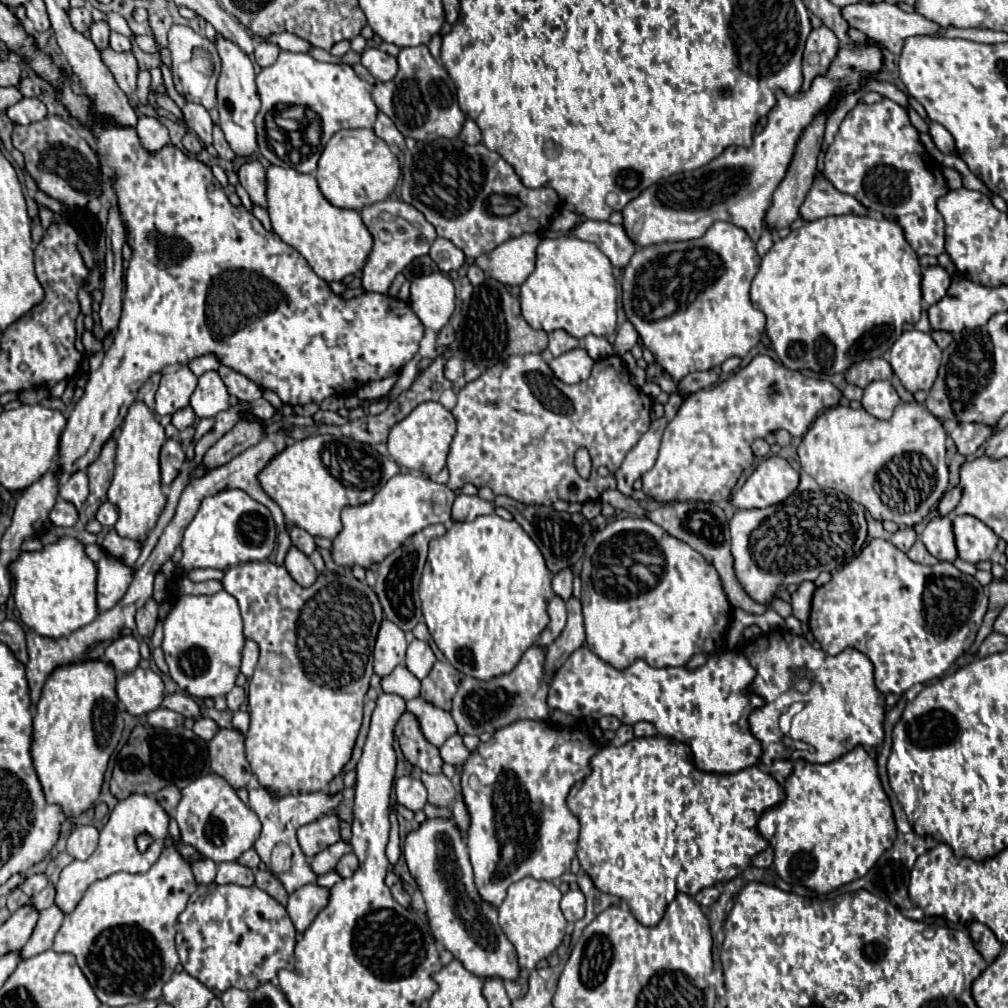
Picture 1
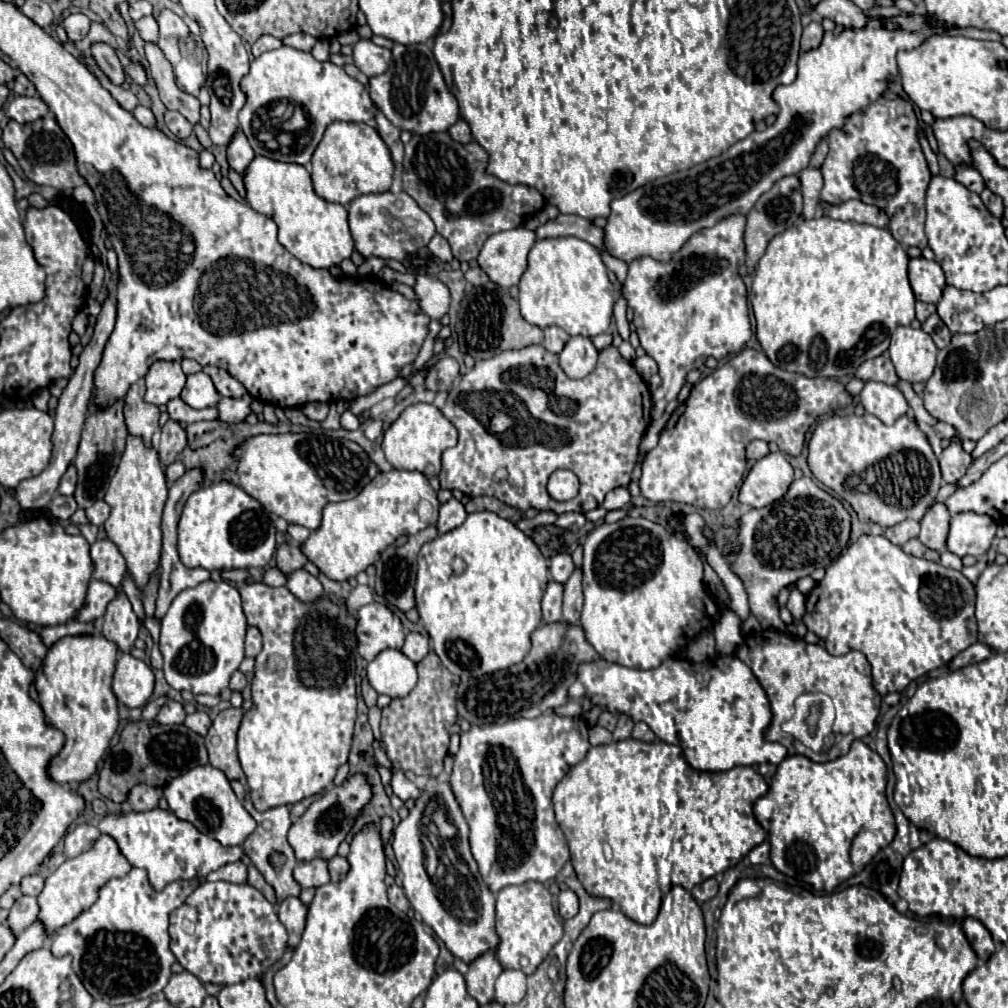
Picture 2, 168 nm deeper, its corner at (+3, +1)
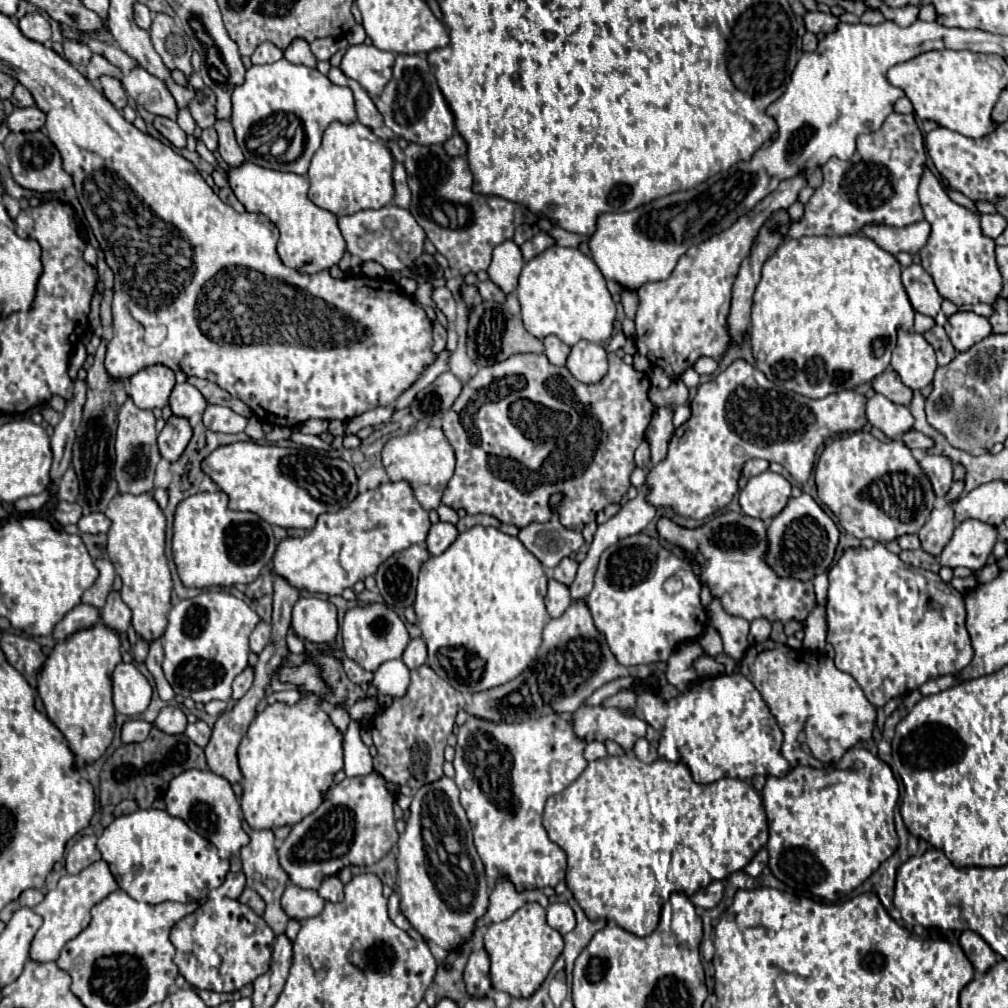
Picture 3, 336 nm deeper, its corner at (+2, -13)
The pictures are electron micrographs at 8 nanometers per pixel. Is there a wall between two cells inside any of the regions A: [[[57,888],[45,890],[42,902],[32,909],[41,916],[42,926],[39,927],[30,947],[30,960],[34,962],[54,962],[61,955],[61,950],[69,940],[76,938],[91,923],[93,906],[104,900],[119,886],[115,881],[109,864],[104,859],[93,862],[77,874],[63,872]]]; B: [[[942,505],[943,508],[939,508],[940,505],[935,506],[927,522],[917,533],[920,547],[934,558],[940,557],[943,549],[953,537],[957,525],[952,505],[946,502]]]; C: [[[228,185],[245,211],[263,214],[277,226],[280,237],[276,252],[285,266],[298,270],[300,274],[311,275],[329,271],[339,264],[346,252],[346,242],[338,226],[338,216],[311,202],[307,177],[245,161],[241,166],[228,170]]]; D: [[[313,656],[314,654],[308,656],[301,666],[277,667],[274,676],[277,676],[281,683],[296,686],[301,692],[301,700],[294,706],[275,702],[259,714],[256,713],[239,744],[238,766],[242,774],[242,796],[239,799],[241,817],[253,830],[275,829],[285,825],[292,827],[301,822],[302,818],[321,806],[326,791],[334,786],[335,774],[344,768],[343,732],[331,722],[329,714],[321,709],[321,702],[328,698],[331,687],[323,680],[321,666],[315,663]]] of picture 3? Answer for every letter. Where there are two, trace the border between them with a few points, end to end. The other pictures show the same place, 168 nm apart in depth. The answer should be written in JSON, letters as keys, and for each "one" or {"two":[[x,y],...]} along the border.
{"A":"one","B":"one","C":"one","D":"one"}

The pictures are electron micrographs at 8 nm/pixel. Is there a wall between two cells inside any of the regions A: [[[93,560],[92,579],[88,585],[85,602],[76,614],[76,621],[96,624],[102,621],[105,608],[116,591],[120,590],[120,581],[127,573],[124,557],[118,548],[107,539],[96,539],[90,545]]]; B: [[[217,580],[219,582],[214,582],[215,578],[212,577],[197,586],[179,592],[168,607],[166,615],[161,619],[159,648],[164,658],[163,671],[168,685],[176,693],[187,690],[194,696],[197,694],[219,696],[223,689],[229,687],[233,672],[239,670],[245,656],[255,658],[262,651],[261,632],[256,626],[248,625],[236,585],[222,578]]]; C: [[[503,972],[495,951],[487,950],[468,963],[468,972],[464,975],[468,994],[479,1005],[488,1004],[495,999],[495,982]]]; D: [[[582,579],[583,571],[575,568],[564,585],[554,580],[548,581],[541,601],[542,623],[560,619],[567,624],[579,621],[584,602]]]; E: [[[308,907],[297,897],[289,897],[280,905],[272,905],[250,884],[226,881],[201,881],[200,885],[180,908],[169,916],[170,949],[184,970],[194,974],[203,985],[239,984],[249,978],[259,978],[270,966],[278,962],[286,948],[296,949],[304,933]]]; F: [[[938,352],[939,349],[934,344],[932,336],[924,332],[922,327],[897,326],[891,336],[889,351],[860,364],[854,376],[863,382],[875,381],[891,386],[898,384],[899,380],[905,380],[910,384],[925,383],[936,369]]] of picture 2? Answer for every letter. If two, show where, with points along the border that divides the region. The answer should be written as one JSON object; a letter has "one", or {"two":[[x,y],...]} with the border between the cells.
{"A":{"two":[[92,579],[100,579],[118,589]]},"B":{"two":[[249,626],[244,637],[245,655]]},"C":"one","D":{"two":[[564,585],[562,593],[562,618]]},"E":{"two":[[276,906],[277,919],[286,930],[287,946]]},"F":{"two":[[889,351],[889,358],[899,379]]}}

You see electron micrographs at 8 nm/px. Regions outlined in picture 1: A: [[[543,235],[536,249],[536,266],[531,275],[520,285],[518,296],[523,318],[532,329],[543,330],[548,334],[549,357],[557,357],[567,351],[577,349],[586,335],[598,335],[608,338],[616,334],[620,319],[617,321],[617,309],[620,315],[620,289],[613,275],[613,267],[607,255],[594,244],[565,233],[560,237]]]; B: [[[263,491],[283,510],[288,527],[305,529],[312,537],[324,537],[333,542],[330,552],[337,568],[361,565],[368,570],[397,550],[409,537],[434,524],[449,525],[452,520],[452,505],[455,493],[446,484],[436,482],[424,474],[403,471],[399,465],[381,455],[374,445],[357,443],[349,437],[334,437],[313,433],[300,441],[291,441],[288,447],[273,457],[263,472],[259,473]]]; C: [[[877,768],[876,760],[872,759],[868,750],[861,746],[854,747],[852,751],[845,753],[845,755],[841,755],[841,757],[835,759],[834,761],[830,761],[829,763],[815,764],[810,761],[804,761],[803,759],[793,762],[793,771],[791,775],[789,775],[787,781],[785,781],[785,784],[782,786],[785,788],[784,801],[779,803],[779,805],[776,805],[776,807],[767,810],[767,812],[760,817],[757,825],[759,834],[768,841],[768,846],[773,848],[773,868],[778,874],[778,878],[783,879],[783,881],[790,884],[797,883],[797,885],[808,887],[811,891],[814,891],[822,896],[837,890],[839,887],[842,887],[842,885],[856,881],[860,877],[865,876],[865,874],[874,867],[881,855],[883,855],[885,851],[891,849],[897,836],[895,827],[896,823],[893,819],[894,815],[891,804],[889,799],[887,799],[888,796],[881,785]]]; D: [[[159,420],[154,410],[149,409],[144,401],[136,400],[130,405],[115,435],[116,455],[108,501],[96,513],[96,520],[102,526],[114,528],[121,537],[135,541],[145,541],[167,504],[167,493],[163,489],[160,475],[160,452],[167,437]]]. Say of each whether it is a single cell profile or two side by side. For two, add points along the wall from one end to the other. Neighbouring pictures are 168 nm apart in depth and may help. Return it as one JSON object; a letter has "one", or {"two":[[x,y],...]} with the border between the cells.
{"A":{"two":[[548,334],[552,330],[560,328],[566,330],[580,341]]},"B":{"two":[[402,471],[395,474],[367,502],[346,506],[340,512],[342,528],[332,540]]},"C":"one","D":{"two":[[108,501],[118,512],[118,518],[113,525],[114,527]]}}

